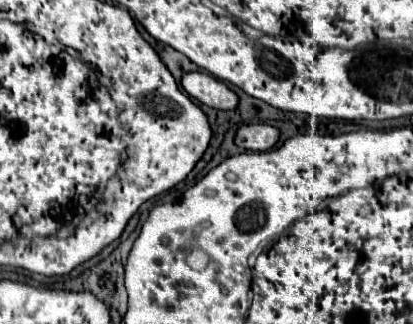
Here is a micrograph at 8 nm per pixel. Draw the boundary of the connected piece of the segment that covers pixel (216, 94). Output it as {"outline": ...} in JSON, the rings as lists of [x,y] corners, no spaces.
{"outline":[[[201,71],[185,73],[181,85],[187,95],[213,109],[235,109],[239,103],[237,95],[223,81],[215,79],[209,73],[201,73]]]}

